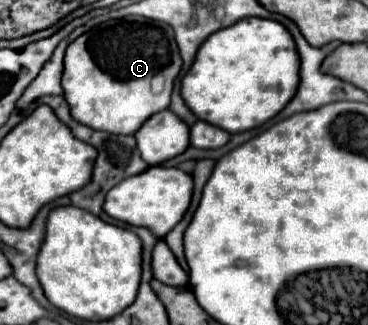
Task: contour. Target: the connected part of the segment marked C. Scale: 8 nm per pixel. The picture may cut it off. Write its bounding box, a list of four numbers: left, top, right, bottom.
[62,18,182,134]

